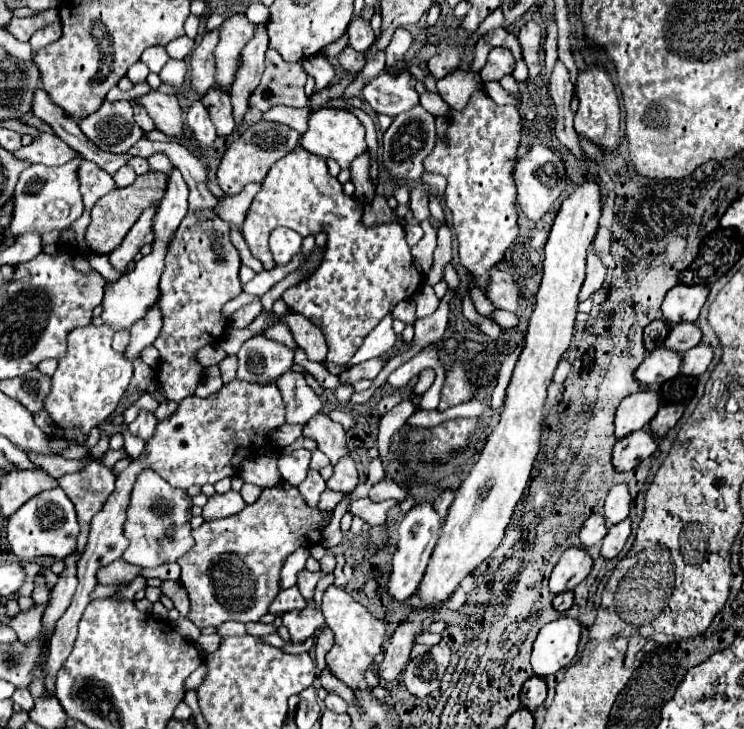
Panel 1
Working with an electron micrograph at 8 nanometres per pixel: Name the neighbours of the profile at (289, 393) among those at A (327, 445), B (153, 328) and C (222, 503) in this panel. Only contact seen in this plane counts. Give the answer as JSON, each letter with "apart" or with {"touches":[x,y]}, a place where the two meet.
{"A":{"touches":[312,416]},"B":"apart","C":"apart"}

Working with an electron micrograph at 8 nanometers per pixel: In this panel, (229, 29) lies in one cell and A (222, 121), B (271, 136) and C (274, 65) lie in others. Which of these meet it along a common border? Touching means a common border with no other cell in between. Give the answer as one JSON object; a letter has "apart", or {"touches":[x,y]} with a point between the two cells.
{"A":{"touches":[220,89]},"B":"apart","C":"apart"}

